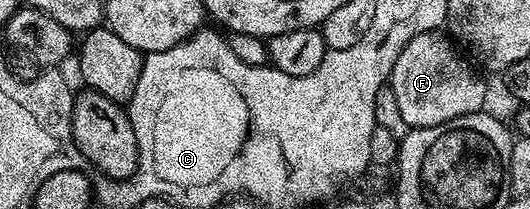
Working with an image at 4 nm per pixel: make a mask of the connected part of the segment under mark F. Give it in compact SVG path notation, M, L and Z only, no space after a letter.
M439 31L418 34L405 46L402 54L398 54L398 62L394 62L390 92L392 88L396 112L408 123L409 129L438 126L485 107L487 86L472 73L473 65L456 53L457 45L447 35L440 35L444 34Z

